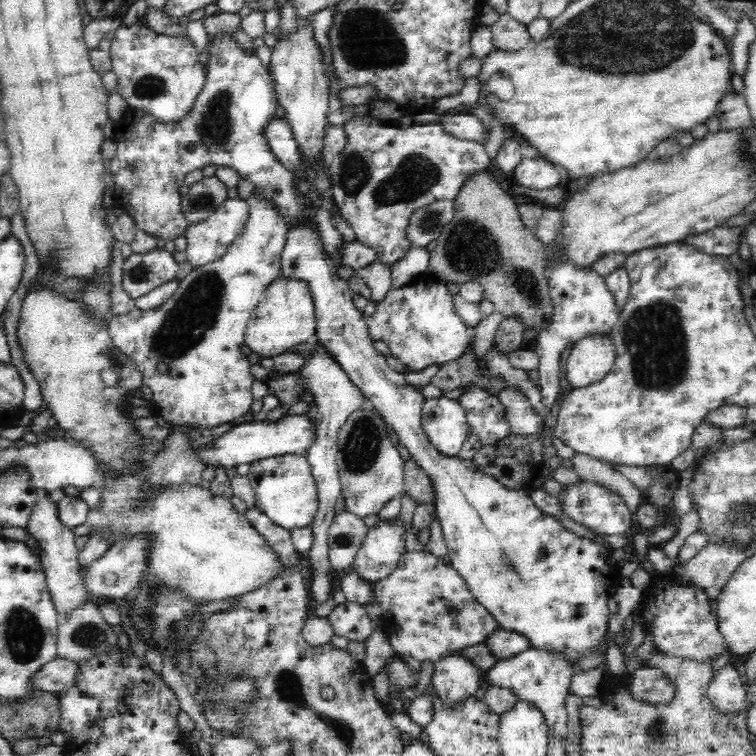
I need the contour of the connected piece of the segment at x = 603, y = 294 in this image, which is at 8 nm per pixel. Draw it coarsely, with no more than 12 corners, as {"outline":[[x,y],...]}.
{"outline":[[553,268],[551,323],[538,331],[541,397],[560,392],[561,355],[611,334],[619,308],[605,278]]}

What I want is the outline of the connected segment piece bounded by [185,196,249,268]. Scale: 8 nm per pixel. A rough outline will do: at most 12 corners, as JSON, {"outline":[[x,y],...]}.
{"outline":[[227,198],[187,226],[193,268],[218,260],[242,232],[248,203]]}

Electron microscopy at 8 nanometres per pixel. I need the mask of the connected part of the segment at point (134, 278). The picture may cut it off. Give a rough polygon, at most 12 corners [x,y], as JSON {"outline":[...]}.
{"outline":[[164,249],[134,252],[123,264],[130,298],[176,279]]}

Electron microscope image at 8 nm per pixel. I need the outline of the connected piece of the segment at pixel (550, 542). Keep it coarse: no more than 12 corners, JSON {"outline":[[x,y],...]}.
{"outline":[[312,223],[281,276],[316,338],[433,485],[446,560],[529,646],[601,650],[620,575],[473,460],[374,348]]}

